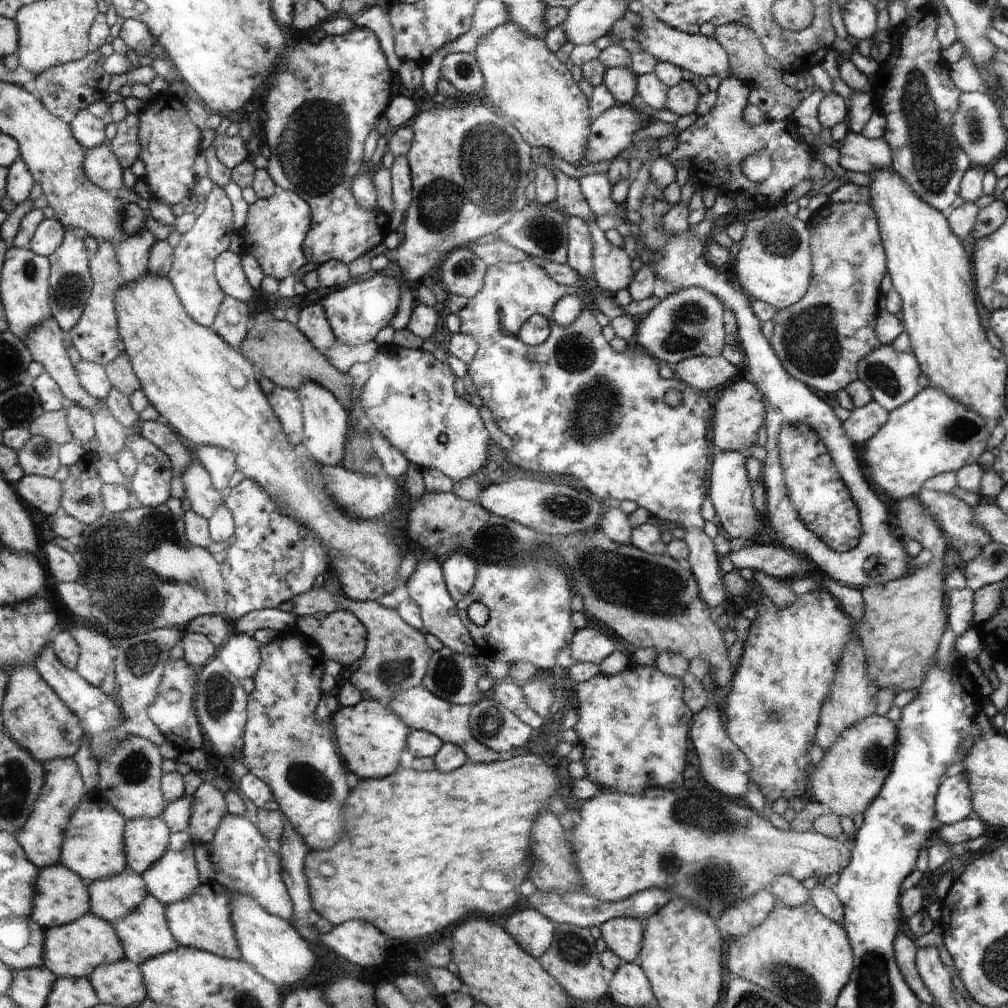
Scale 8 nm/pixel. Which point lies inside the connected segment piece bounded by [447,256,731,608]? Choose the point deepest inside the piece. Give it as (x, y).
(572, 405)

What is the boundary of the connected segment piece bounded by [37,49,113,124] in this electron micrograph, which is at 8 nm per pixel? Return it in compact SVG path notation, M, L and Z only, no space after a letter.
M94 49L82 60L54 67L38 76L37 90L44 104L67 123L72 124L80 112L104 100L111 93L113 75L101 65L101 56L102 54Z

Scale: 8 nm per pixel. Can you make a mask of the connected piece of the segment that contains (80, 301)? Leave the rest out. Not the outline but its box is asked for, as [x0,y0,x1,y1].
[50,229,95,332]

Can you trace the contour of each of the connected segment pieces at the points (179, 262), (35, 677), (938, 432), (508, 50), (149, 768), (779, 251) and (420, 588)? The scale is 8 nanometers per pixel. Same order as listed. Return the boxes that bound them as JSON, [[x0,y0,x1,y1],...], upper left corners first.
[[169,187,236,327],[2,665,86,763],[863,385,996,502],[474,21,592,166],[96,735,168,820],[730,205,813,310],[404,558,477,655]]

